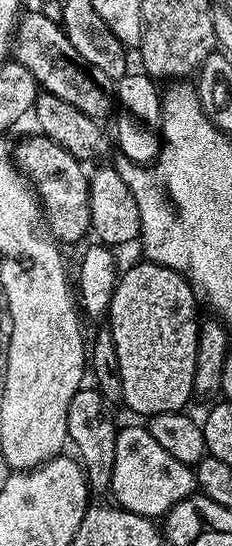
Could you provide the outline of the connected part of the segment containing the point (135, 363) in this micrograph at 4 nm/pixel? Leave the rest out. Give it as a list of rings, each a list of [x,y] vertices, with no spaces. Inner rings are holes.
[[[141,261],[116,280],[106,316],[117,350],[121,400],[136,415],[184,411],[194,392],[194,361],[200,319],[192,287],[174,269]]]

